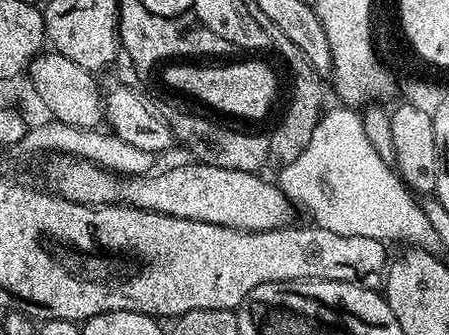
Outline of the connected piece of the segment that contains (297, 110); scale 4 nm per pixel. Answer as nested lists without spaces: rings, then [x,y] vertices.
[[[267,23],[264,26],[271,47],[276,47],[276,52],[282,59],[288,63],[290,71],[296,75],[296,81],[292,84],[292,101],[288,104],[288,109],[284,112],[284,117],[280,120],[280,125],[273,132],[270,132],[271,139],[271,159],[273,161],[280,160],[281,165],[294,162],[294,158],[298,158],[298,154],[302,154],[302,150],[306,150],[306,146],[310,146],[310,134],[314,134],[314,130],[318,126],[324,104],[324,88],[321,77],[316,75],[316,71],[310,66],[310,62],[302,54],[302,50],[298,50],[298,46],[294,46],[294,42],[290,42],[290,38],[286,38],[286,34],[282,34],[282,30],[278,30],[278,26]]]

